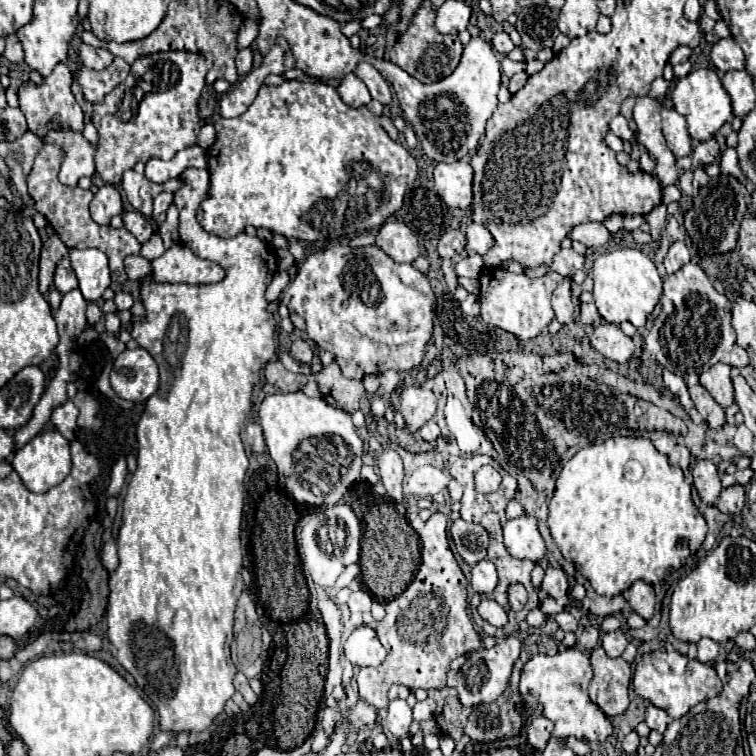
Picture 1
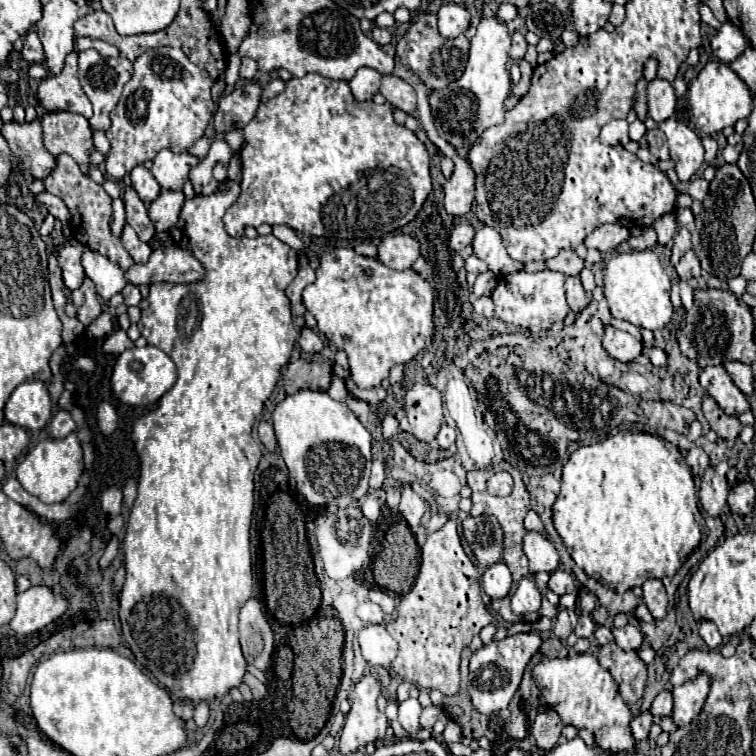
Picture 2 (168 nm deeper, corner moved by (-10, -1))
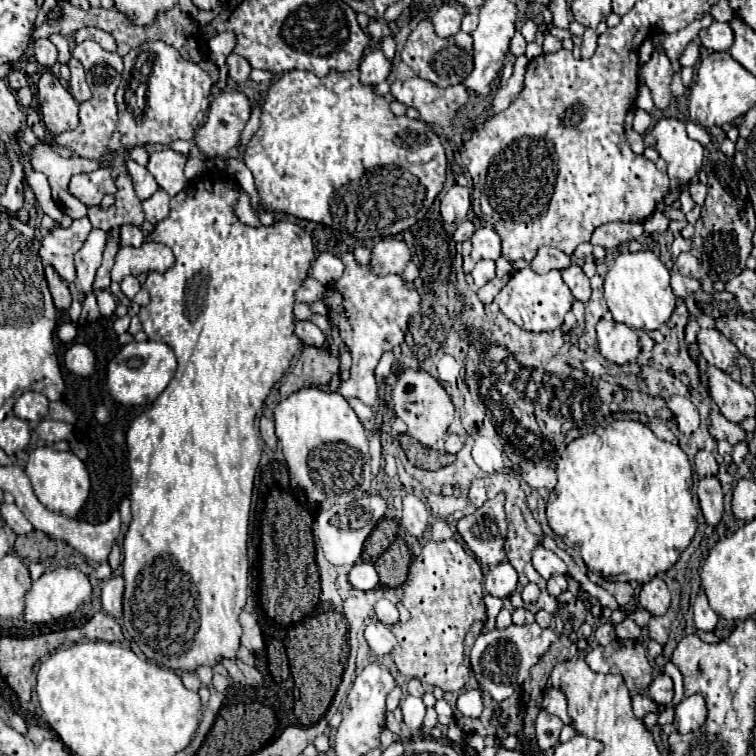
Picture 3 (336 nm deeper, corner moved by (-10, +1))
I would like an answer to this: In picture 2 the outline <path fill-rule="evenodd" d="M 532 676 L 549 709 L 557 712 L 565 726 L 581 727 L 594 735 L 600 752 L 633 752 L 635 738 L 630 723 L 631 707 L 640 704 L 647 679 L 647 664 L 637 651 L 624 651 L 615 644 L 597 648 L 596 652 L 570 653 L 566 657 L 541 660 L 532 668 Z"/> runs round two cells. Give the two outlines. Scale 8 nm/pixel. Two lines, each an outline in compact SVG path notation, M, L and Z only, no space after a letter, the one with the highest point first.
M615 644L601 646L596 650L597 660L608 669L627 705L640 704L647 679L647 664L638 656L637 651L624 651Z
M570 653L566 657L541 660L532 668L532 676L549 709L557 712L565 726L581 727L594 735L600 752L633 752L635 738L630 723L632 708L624 702L608 669L600 665L596 653Z

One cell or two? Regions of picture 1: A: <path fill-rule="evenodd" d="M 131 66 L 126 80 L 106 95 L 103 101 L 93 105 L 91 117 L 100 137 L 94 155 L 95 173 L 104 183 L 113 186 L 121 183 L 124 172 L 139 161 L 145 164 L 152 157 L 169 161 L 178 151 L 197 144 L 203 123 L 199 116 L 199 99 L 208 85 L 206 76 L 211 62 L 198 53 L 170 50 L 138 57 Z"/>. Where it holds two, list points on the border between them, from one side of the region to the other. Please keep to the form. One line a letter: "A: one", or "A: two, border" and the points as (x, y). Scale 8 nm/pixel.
A: one

